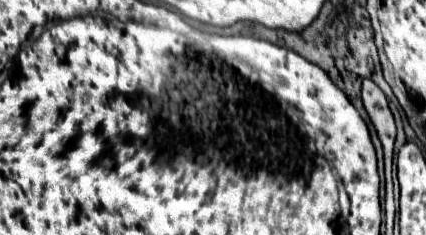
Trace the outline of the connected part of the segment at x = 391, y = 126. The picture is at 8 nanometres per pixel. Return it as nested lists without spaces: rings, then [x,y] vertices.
[[[363,81],[363,105],[377,129],[377,135],[383,143],[385,151],[385,171],[387,179],[391,179],[391,165],[393,165],[393,143],[395,143],[395,119],[389,109],[389,101],[385,93],[371,81]]]

